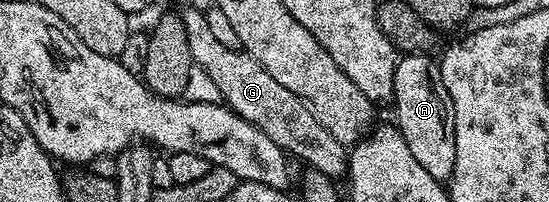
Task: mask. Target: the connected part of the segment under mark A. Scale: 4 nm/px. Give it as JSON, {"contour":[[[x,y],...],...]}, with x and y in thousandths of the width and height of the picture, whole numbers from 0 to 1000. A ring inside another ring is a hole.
{"contour":[[[738,262],[723,297],[716,386],[712,525],[723,564],[719,624],[729,649],[749,777],[785,856],[785,876],[816,896],[829,837],[829,599],[818,525],[818,465],[803,396],[803,342],[794,287],[772,262]]]}

